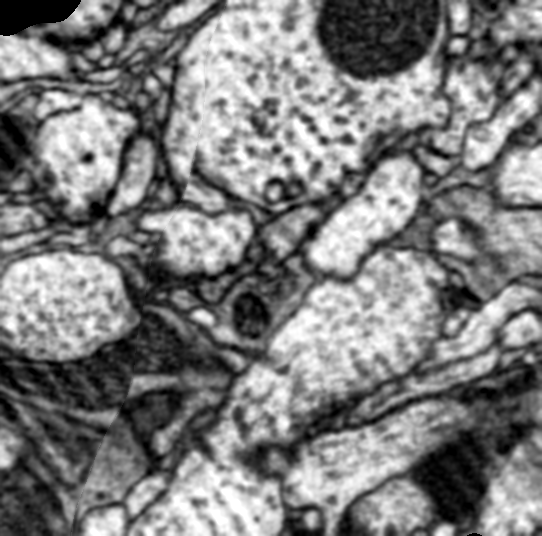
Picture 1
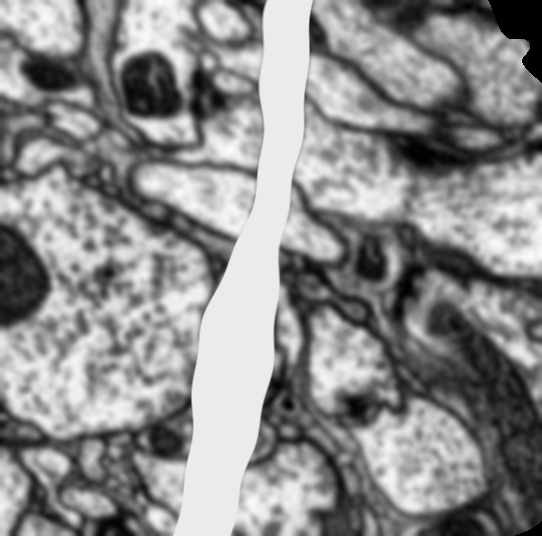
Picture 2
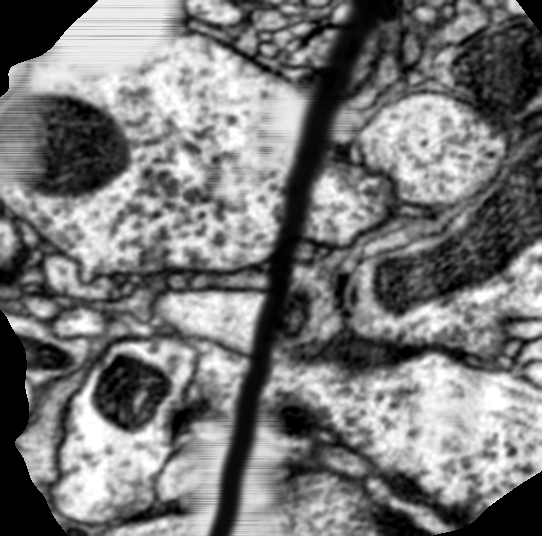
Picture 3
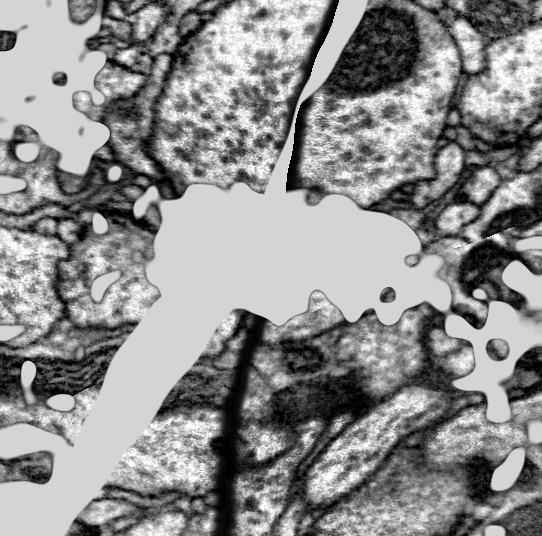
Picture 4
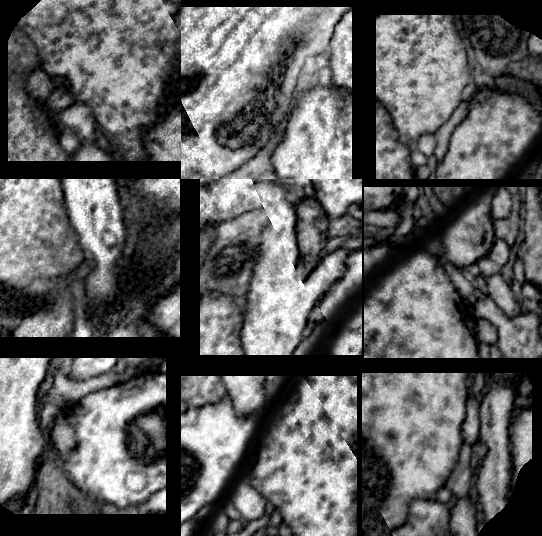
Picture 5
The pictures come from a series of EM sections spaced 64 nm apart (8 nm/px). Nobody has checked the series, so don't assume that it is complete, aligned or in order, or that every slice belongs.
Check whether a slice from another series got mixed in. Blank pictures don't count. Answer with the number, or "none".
none

